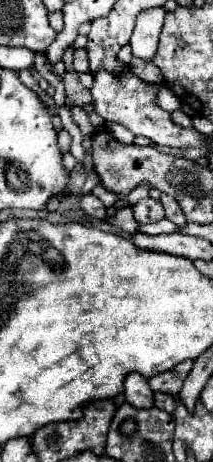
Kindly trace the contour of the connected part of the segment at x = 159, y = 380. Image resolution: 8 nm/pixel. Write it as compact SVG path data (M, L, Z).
M183 361L177 367L173 367L173 369L165 371L165 373L159 373L159 375L151 377L149 379L149 385L151 385L153 391L177 395L181 391L181 385L183 385L185 377L189 375L191 367L193 367L193 361Z

